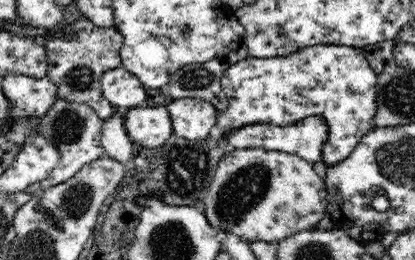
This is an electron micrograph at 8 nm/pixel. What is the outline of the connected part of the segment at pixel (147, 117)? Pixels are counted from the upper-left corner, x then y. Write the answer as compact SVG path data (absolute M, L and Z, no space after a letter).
M138 106L124 109L124 112L128 137L141 147L160 147L173 135L171 117L166 106Z

